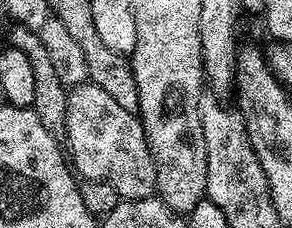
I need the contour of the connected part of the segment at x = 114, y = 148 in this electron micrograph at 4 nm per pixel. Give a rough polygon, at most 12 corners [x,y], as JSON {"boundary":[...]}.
{"boundary":[[92,82],[67,97],[71,168],[125,201],[156,193],[139,116]]}

